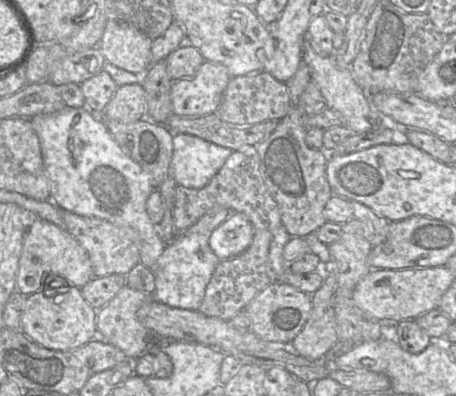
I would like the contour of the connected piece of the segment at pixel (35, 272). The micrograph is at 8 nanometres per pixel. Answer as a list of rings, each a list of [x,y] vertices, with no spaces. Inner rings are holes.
[[[34,218],[23,238],[23,248],[16,275],[16,290],[23,295],[43,292],[43,281],[49,275],[60,276],[82,288],[94,278],[87,251],[66,230],[41,218]]]

